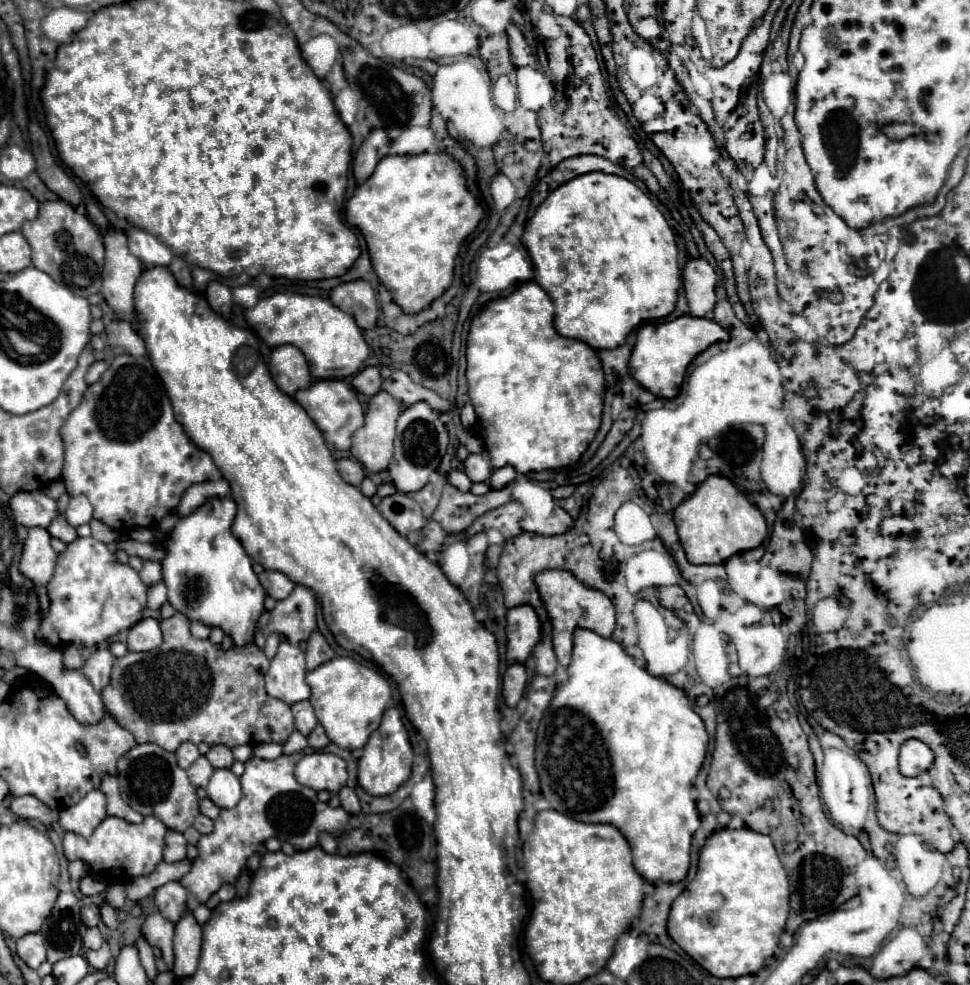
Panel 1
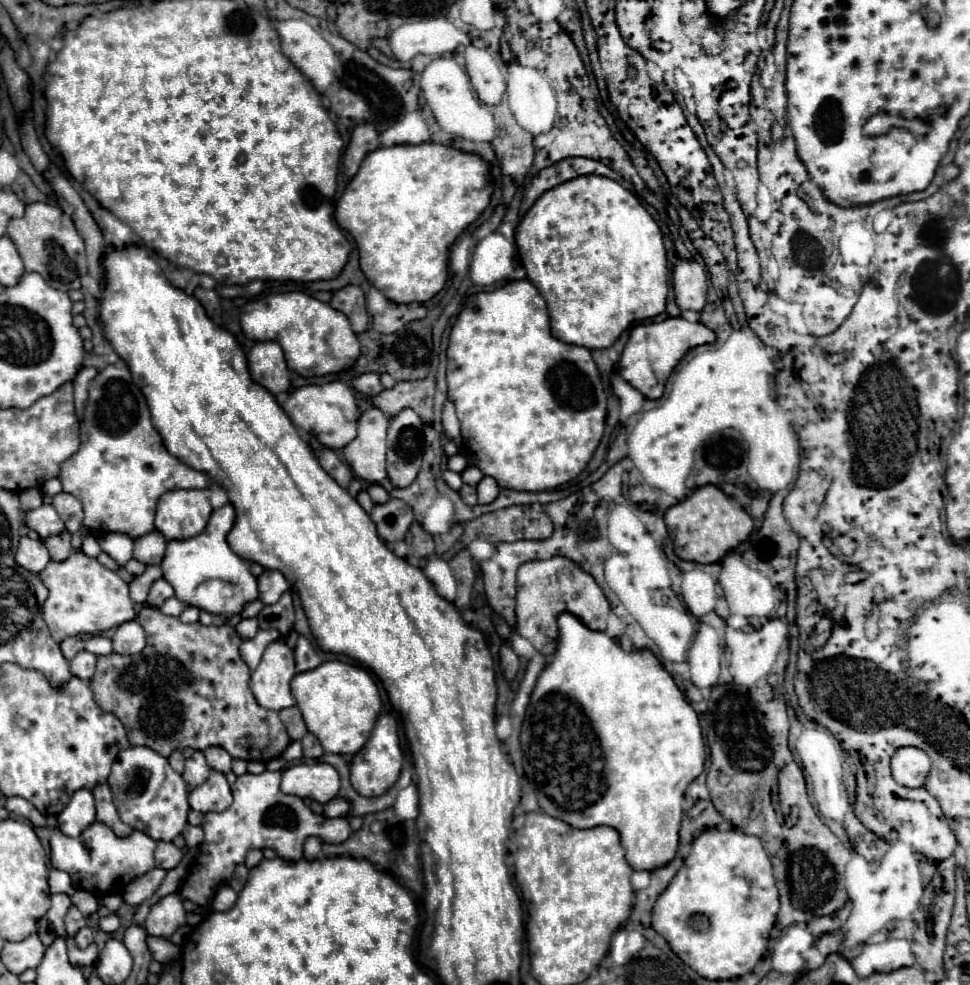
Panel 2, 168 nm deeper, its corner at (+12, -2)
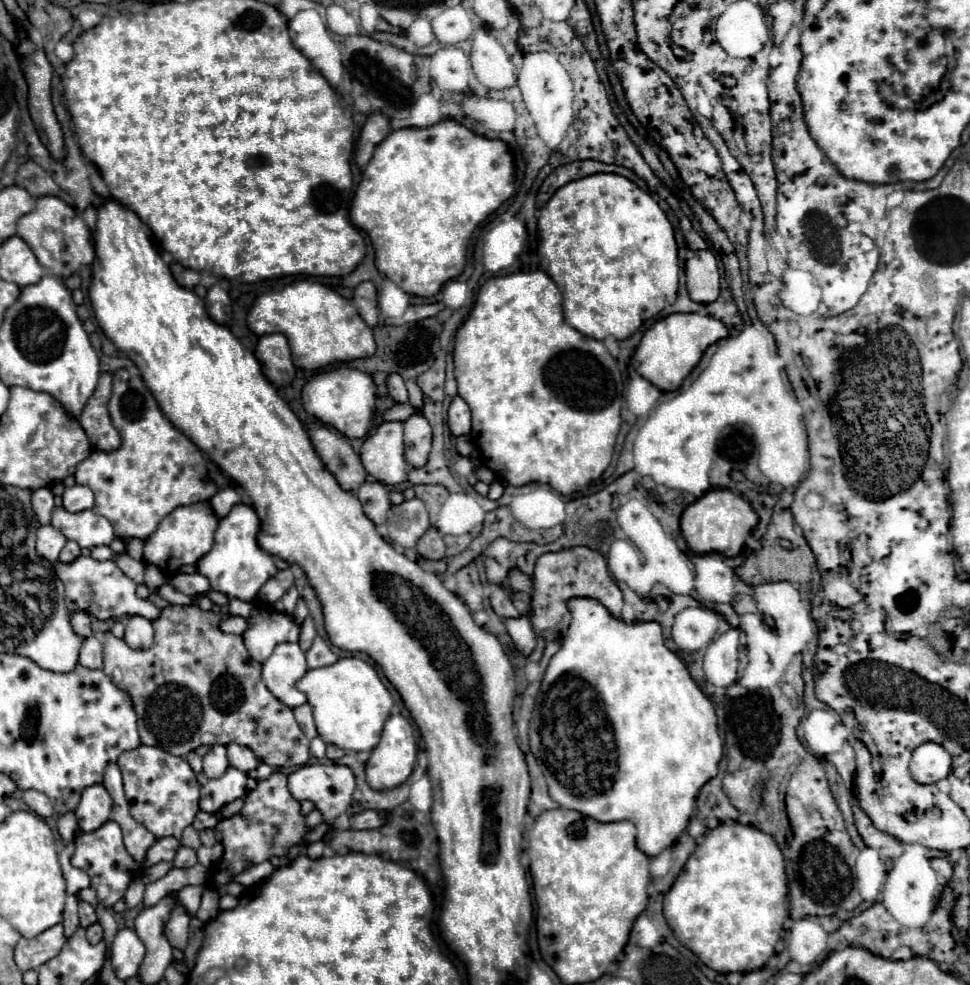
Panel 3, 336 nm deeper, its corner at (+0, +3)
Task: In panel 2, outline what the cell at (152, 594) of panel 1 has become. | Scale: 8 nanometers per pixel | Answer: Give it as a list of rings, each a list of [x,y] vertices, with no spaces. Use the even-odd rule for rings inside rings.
[[[160,578],[160,580],[156,580],[156,582],[152,584],[146,602],[148,602],[150,606],[160,608],[160,606],[164,604],[164,600],[168,600],[168,598],[172,598],[172,596],[174,596],[174,588],[172,588],[164,578]]]

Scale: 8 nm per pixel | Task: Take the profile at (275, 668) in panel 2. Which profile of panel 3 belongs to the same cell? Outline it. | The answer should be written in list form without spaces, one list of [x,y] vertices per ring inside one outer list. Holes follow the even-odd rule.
[[[280,643],[268,661],[262,663],[262,681],[270,693],[286,707],[306,703],[306,695],[296,689],[296,681],[306,675],[306,655],[298,643]]]

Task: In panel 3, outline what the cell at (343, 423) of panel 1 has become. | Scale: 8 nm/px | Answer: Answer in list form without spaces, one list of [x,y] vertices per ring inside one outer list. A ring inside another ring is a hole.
[[[336,369],[312,377],[302,389],[302,405],[308,415],[332,425],[348,439],[366,437],[372,427],[372,415],[376,405],[376,385],[370,375],[356,369]]]

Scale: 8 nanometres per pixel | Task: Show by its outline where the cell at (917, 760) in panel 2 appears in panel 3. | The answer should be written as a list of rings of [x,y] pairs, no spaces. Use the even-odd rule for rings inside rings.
[[[922,743],[914,749],[910,773],[916,783],[938,783],[952,771],[950,753],[938,743]]]

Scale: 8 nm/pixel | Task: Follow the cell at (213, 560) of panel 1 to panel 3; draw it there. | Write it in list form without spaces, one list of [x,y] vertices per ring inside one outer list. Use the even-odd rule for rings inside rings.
[[[246,503],[234,505],[232,511],[220,519],[212,549],[204,557],[200,557],[200,561],[196,563],[198,573],[204,573],[204,577],[212,581],[214,591],[228,595],[230,599],[238,597],[238,599],[254,601],[260,587],[276,575],[278,569],[274,565],[272,555],[264,553],[256,543],[258,529],[260,529],[260,519],[256,511]]]

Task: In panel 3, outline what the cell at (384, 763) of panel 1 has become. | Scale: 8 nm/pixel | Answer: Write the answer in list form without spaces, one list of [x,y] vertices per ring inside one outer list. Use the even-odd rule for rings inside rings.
[[[390,715],[384,725],[382,739],[376,745],[376,749],[370,753],[370,759],[366,763],[366,781],[376,791],[394,789],[396,785],[402,785],[410,777],[414,763],[416,763],[416,741],[414,741],[412,725],[402,715]]]

